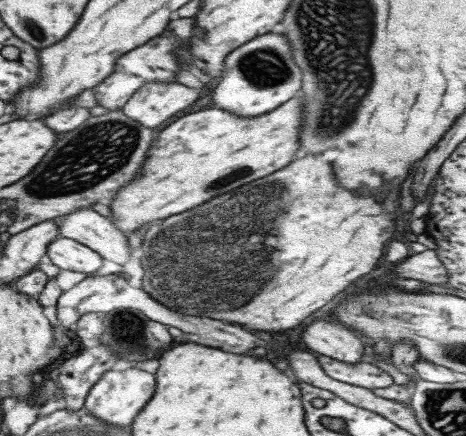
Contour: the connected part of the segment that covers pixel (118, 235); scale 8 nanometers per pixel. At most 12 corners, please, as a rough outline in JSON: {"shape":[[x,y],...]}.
{"shape":[[91,208],[59,217],[74,239],[117,265],[132,255],[126,235]]}

